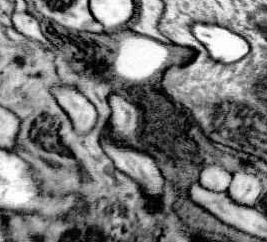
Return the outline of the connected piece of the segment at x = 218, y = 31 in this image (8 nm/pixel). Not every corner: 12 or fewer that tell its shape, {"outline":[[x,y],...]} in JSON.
{"outline":[[196,22],[190,30],[216,62],[238,62],[250,50],[242,36]]}

